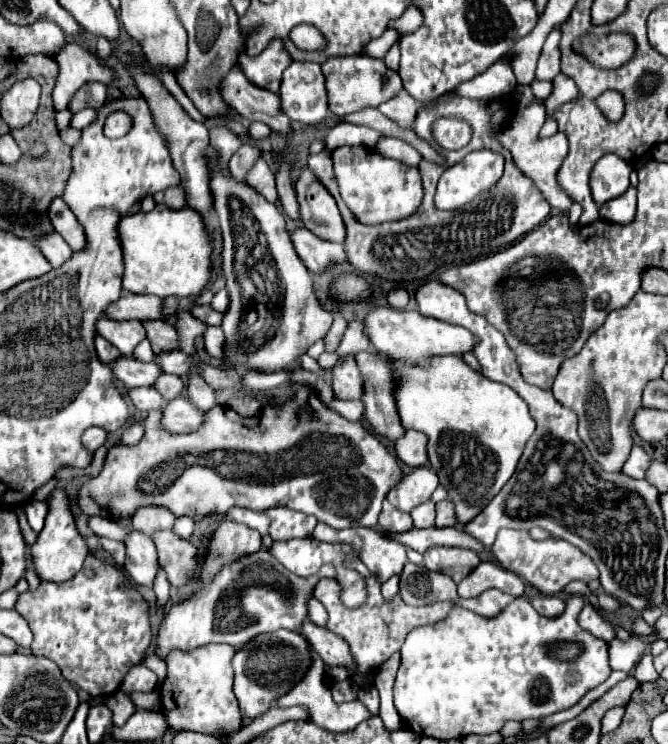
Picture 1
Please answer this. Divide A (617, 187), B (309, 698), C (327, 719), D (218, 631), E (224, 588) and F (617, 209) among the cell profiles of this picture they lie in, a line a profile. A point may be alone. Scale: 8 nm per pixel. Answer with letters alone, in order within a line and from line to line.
A
B C
D E
F

